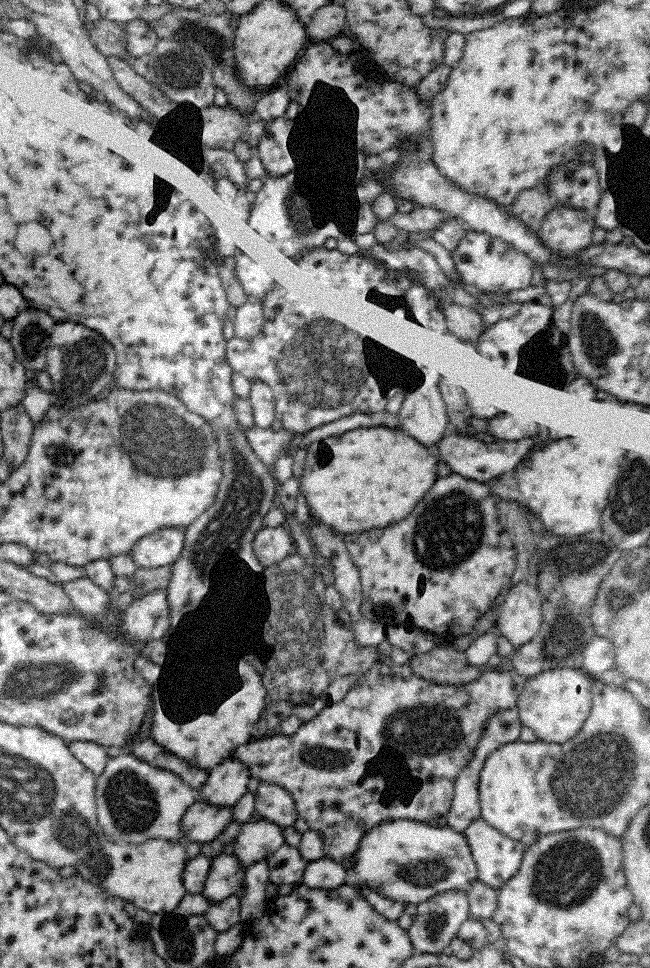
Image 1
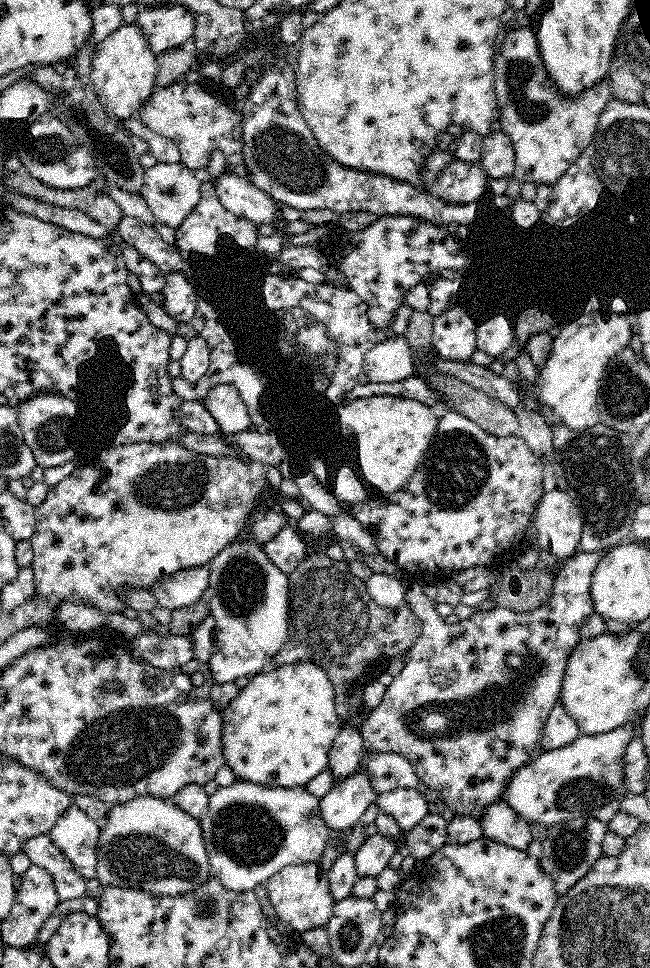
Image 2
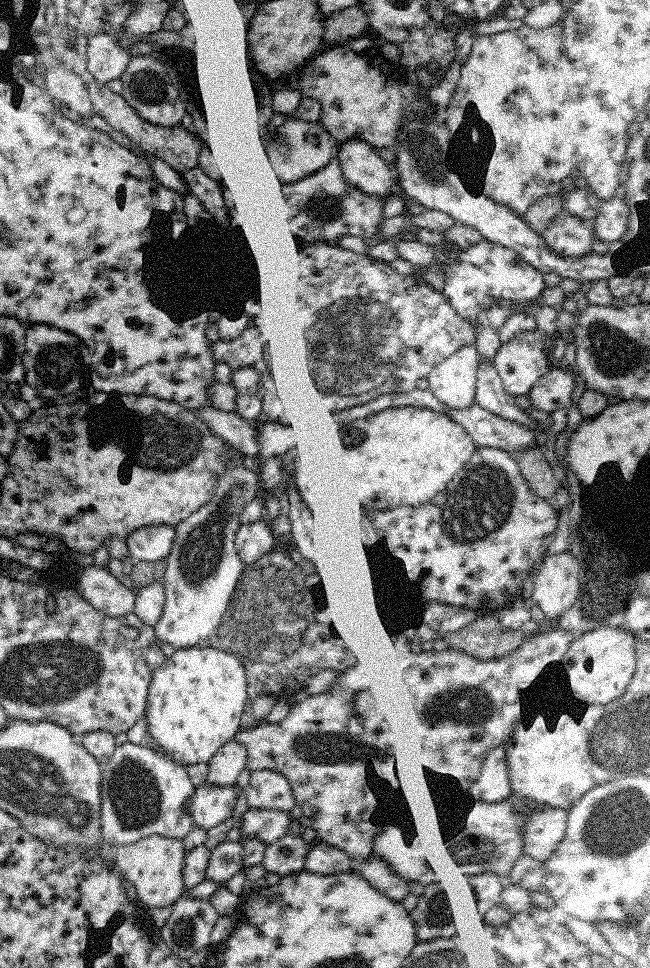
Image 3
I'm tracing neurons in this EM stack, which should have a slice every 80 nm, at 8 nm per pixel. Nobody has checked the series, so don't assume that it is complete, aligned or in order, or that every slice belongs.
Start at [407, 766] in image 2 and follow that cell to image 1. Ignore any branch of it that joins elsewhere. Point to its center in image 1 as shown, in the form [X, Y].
[271, 803]

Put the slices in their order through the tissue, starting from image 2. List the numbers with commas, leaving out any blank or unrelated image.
2, 3, 1

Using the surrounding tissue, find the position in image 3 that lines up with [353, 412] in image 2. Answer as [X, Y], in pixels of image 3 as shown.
[398, 417]

